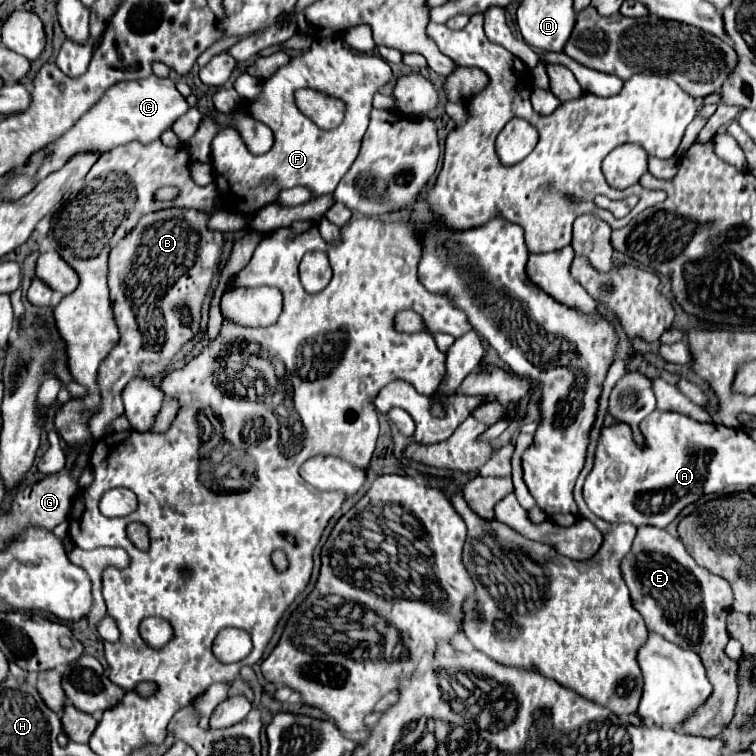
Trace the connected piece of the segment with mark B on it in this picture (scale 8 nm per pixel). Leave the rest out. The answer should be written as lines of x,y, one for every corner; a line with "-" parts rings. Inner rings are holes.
168,208
144,216
138,226
126,234
110,254
110,298
120,326
118,348
106,356
98,372
101,389
101,428
94,428
97,414
88,421
96,441
105,429
124,414
122,391
138,376
142,362
168,362
200,330
202,304
208,296
210,282
218,272
224,236
210,230
208,214
188,208

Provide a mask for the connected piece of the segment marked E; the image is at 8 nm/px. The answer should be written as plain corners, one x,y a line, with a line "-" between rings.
640,526
638,528
634,546
632,546
630,554
622,560
622,574
624,574
624,580
630,588
634,608
644,616
646,626
652,632
658,632
660,636
664,636
666,640
680,644
680,646
688,646
690,650
694,650
702,658
702,662
706,666
706,674
714,686
714,692
708,698
708,702
702,704
702,708
698,708
698,712
684,722
684,730
694,736
706,736
706,738
720,736
722,730
732,722
736,700
738,700
738,662
730,660
724,652
724,648
730,640
728,630
726,630
726,616
732,610
730,584
724,578
708,572
706,568
700,568
694,562
694,558
686,552
680,538
670,536
666,530
660,530
654,526

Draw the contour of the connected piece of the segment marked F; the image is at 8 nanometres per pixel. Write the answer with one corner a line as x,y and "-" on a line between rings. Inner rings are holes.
338,36
318,38
312,48
302,56
282,66
270,80
262,82
262,94
248,106
248,112
268,124
274,132
274,146
262,156
248,152
246,144
234,128
226,128
212,140
212,166
216,172
216,186
226,208
238,212
256,212
278,198
282,188
308,186
314,196
332,192
354,164
362,136
368,128
372,96
392,78
392,68
376,54
362,54
346,48
-
300,88
316,88
346,102
346,118
334,130
318,128
304,116
296,102
294,92

